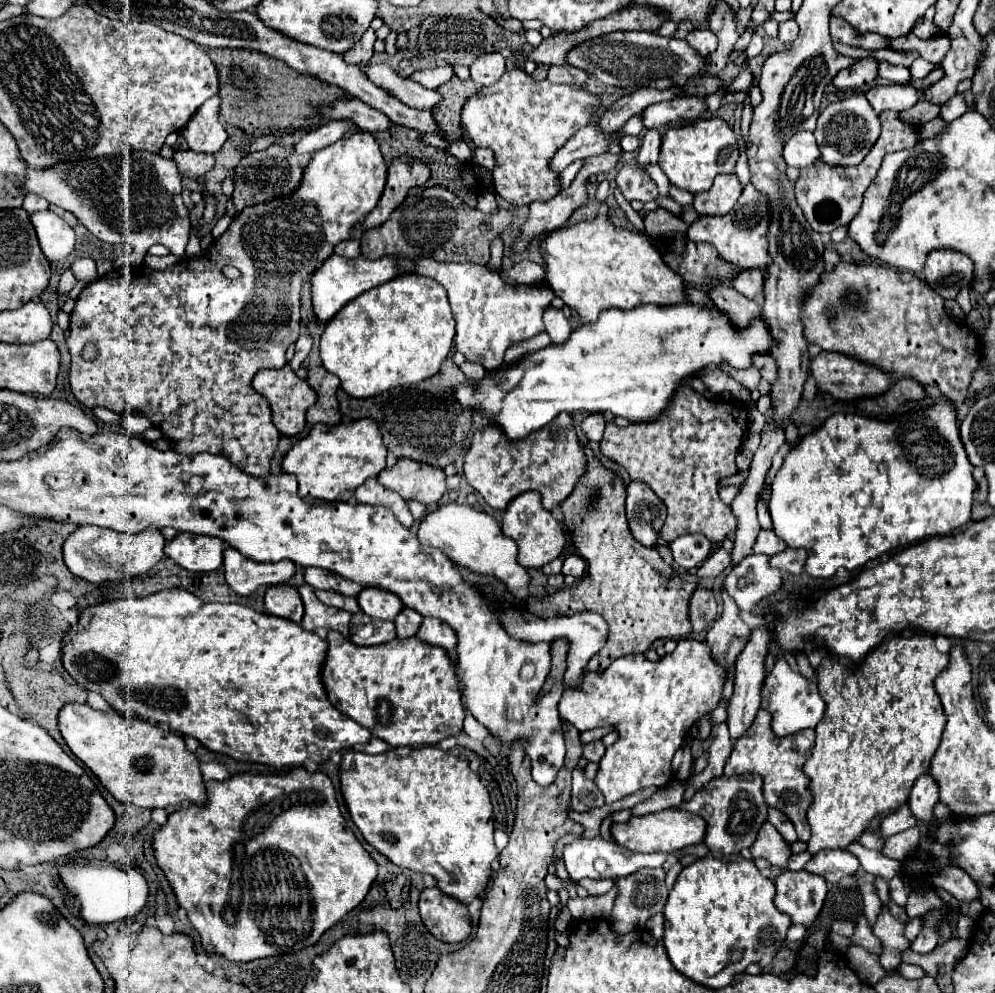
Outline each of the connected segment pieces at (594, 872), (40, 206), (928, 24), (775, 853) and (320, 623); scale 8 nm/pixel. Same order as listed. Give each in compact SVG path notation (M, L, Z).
M593 838L593 840L575 840L565 846L563 850L563 860L565 868L569 872L569 878L573 882L579 882L581 878L623 878L629 876L641 868L661 868L661 864L667 860L669 854L639 854L633 850L623 850L623 846L615 842L607 842L603 838Z
M27 194L25 200L23 200L23 208L25 208L29 214L33 214L33 212L37 212L37 210L45 210L47 206L49 206L49 204L47 204L43 198L33 196L33 194Z
M919 19L912 28L912 32L923 40L927 40L937 34L937 27L933 20Z
M765 822L757 834L755 844L751 846L751 854L753 858L765 858L771 866L785 868L791 850L789 844L783 840L783 836L775 830L775 826Z
M303 584L297 588L299 596L303 598L305 614L301 620L301 626L311 632L327 632L327 630L337 630L343 636L349 636L349 618L351 614L345 610L337 610L331 606L325 606L323 602L317 600L315 590L309 584Z

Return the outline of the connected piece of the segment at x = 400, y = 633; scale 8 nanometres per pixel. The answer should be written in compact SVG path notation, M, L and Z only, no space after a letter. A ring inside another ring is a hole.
M403 608L397 618L395 618L395 628L397 628L397 638L411 638L419 630L423 616L417 614L411 608Z

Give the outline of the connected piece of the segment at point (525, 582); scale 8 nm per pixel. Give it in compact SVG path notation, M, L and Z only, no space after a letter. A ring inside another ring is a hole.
M449 502L439 506L437 510L429 512L417 532L419 540L439 548L443 554L447 554L453 562L469 568L471 572L483 574L483 576L493 576L501 582L507 584L507 588L517 596L525 598L529 594L529 574L523 566L517 562L517 546L511 538L503 536L499 524L495 522L493 516L479 512L471 508L469 504L459 504L459 502Z

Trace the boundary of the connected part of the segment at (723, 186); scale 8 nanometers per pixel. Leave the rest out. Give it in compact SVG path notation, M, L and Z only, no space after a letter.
M719 174L711 186L711 190L707 192L701 192L701 194L695 194L695 200L693 200L693 206L695 210L701 214L701 216L721 216L721 214L727 214L737 198L741 196L741 182L735 174Z

